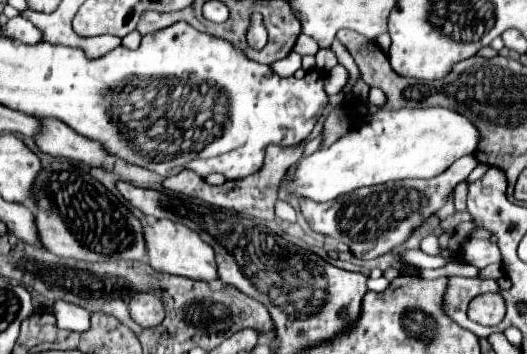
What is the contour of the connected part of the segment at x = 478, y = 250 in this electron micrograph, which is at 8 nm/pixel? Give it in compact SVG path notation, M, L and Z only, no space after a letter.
M469 239L465 249L461 251L463 257L467 257L467 261L471 265L475 265L477 269L485 267L485 265L491 265L491 263L501 263L503 257L501 257L501 251L495 243L491 241L477 241L477 239Z

